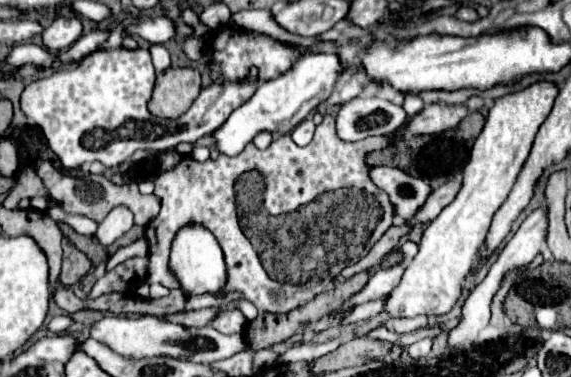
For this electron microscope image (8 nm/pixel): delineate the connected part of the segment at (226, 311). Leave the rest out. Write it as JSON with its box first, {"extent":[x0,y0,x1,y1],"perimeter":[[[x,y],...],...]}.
{"extent":[211,308,245,334],"perimeter":[[[223,308],[211,326],[223,334],[241,333],[245,326],[245,316],[237,308]]]}

